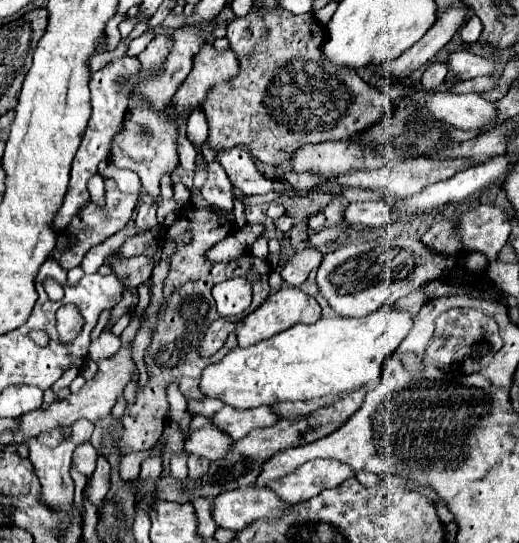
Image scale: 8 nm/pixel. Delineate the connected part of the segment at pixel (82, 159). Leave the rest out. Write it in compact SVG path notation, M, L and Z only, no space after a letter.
M124 56L124 58L116 58L116 60L108 62L102 70L92 74L92 80L90 80L92 118L88 122L86 134L84 134L82 144L80 144L76 156L74 156L74 162L72 162L70 188L66 192L62 208L58 210L58 216L54 218L56 230L64 230L72 222L72 218L78 214L78 210L82 210L82 206L86 206L86 202L90 202L90 194L88 194L86 184L98 172L98 164L108 158L108 146L112 142L112 136L120 130L120 122L122 122L124 110L126 110L126 90L120 86L118 78L126 78L128 74L134 74L134 70L138 70L138 60Z

